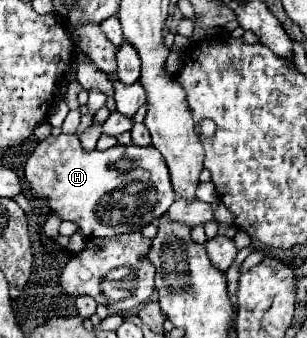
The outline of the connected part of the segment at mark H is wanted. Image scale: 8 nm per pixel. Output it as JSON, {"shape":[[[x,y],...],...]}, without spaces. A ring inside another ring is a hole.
{"shape":[[[59,134],[59,136],[47,136],[37,144],[33,154],[29,156],[25,164],[25,178],[31,184],[31,192],[35,196],[47,198],[49,208],[57,212],[63,220],[71,220],[79,224],[85,236],[115,236],[125,232],[137,232],[143,230],[147,224],[161,218],[167,208],[175,202],[175,192],[169,182],[169,170],[165,164],[165,158],[155,146],[113,146],[105,152],[93,150],[89,154],[83,152],[79,138],[71,134]],[[151,186],[155,190],[155,196],[151,196]]]}

